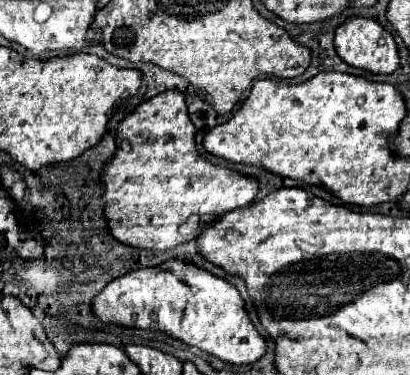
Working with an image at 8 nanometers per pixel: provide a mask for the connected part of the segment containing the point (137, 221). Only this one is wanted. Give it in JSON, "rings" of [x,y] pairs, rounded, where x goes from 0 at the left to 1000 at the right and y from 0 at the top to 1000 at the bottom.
{"rings":[[[432,240],[398,245],[368,267],[344,272],[310,315],[285,336],[280,379],[285,405],[251,443],[246,491],[251,491],[251,544],[256,581],[266,603],[266,624],[310,656],[359,661],[359,667],[417,667],[432,651],[461,645],[471,629],[441,624],[437,603],[451,597],[466,576],[515,587],[573,555],[607,549],[627,512],[632,491],[622,475],[593,469],[583,459],[563,459],[559,448],[534,448],[480,411],[476,395],[476,336],[456,309],[451,256]]]}

